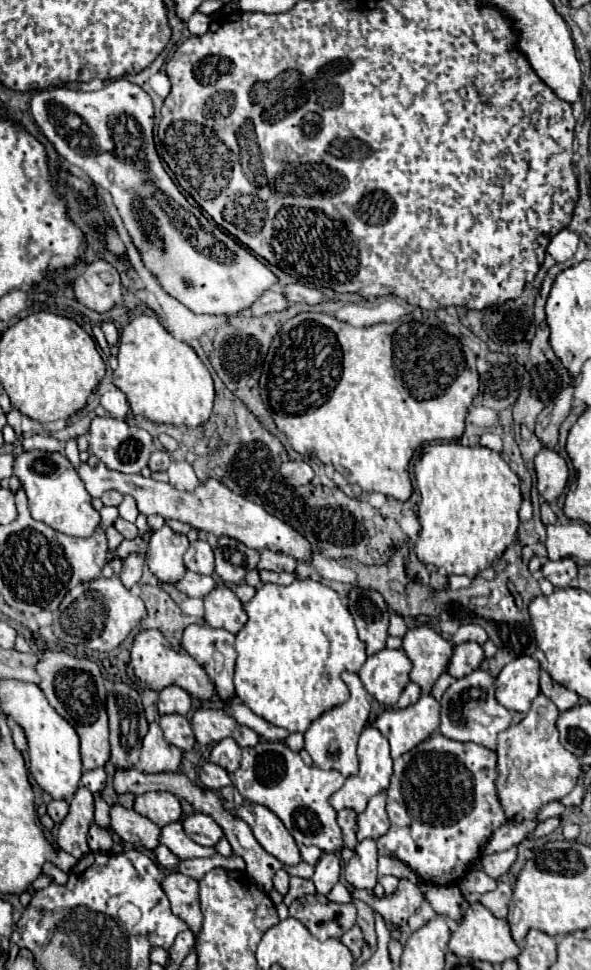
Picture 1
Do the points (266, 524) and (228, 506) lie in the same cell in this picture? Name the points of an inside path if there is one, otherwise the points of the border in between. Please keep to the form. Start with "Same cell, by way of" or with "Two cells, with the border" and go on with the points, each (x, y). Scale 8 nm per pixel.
Same cell, by way of (243, 519)

